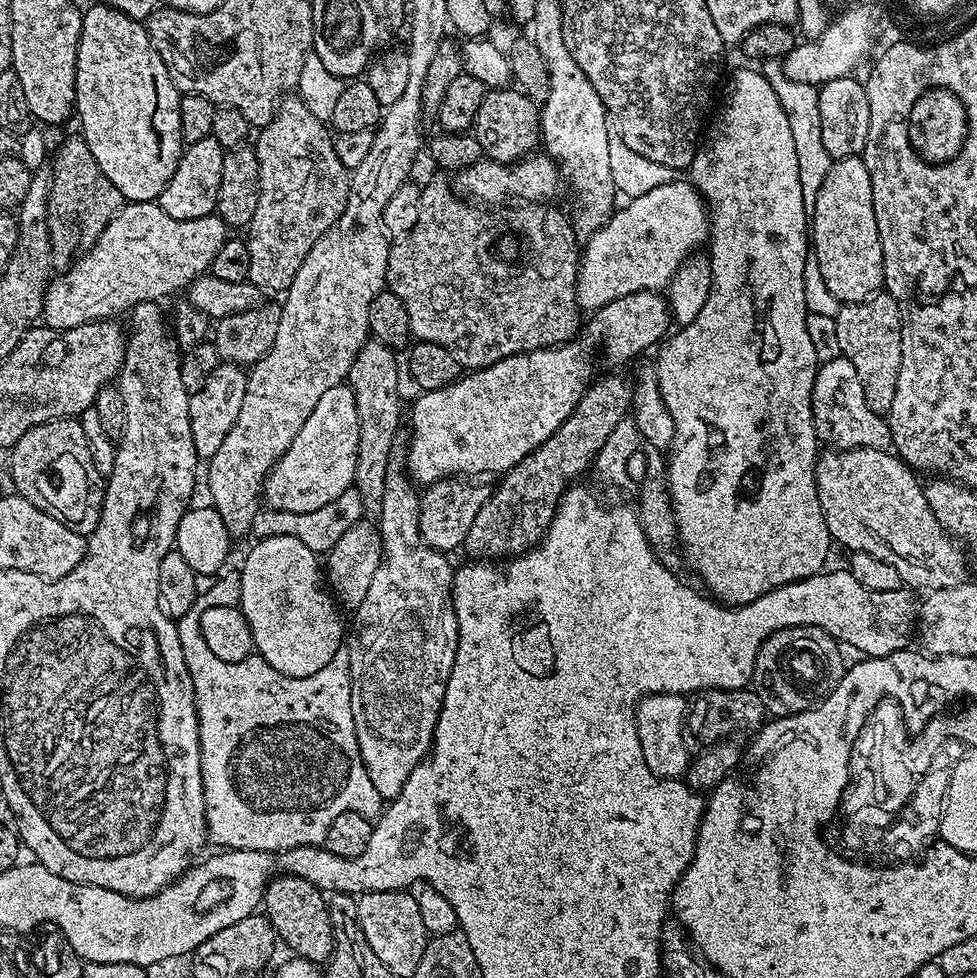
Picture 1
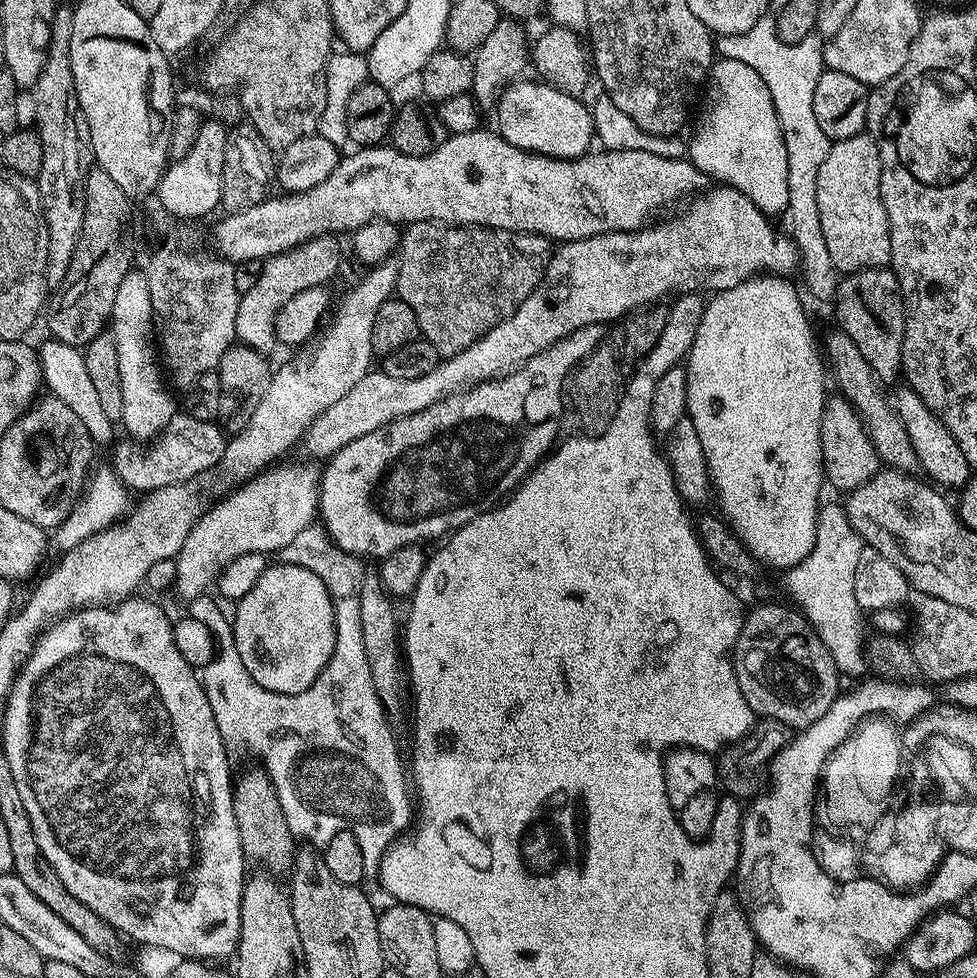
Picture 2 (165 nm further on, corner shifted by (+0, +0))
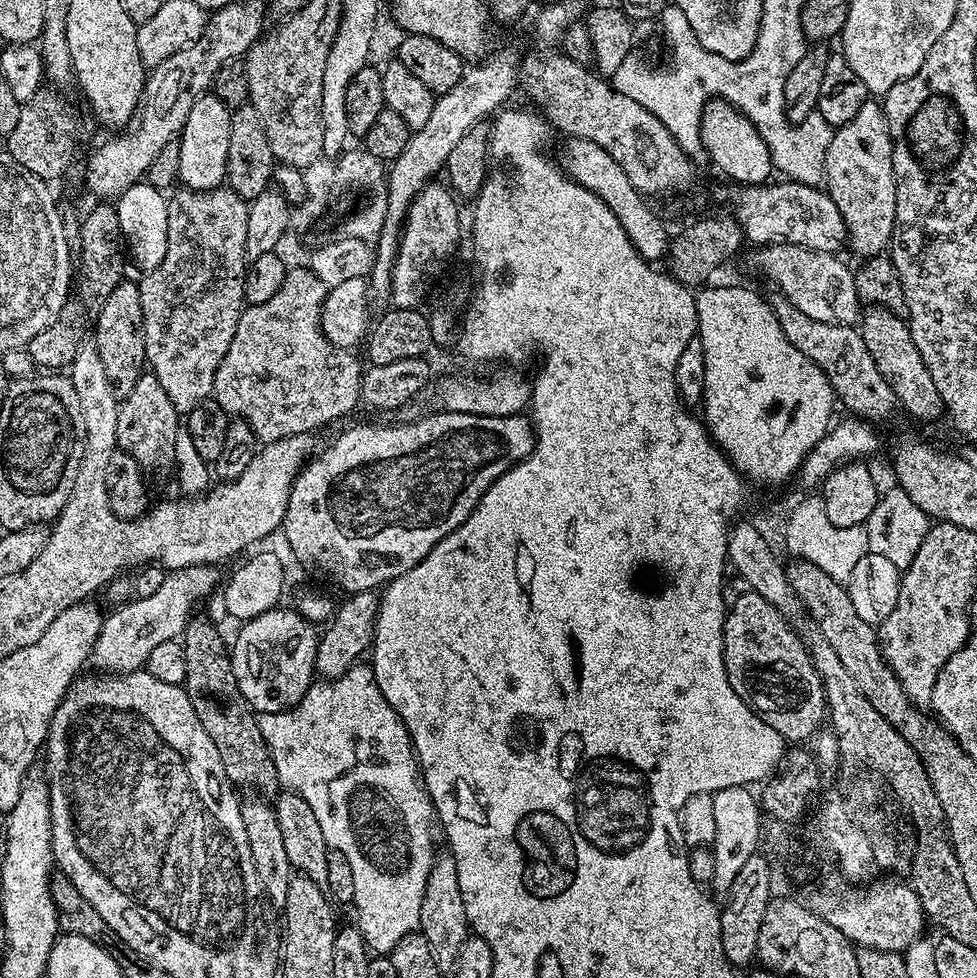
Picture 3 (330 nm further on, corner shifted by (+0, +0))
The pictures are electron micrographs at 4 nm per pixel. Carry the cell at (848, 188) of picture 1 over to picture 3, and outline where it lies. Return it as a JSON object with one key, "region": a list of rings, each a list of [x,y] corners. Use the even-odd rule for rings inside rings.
{"region":[[[868,99],[862,110],[858,110],[858,114],[850,118],[850,122],[839,125],[831,133],[828,149],[824,151],[824,180],[828,197],[834,202],[834,206],[838,206],[844,219],[847,247],[852,247],[860,258],[881,255],[891,245],[896,217],[896,175],[892,169],[892,135],[883,103]]]}

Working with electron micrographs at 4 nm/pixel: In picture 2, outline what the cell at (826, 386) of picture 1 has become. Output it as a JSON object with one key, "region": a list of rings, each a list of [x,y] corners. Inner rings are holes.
{"region":[[[833,395],[824,405],[822,414],[822,430],[820,445],[824,459],[824,479],[832,484],[841,494],[847,494],[870,482],[877,472],[881,471],[880,456],[874,450],[874,442],[864,429],[862,418],[854,410],[854,406],[843,396]]]}

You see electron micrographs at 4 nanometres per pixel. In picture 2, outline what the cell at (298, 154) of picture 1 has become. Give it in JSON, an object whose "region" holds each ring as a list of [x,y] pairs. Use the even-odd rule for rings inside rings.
{"region":[[[335,235],[319,236],[288,252],[269,256],[261,263],[258,282],[243,292],[238,302],[236,340],[241,345],[263,354],[268,354],[272,347],[277,347],[276,319],[280,311],[296,294],[302,294],[302,290],[327,285],[327,280],[339,270],[340,244],[336,240],[339,239]]]}

